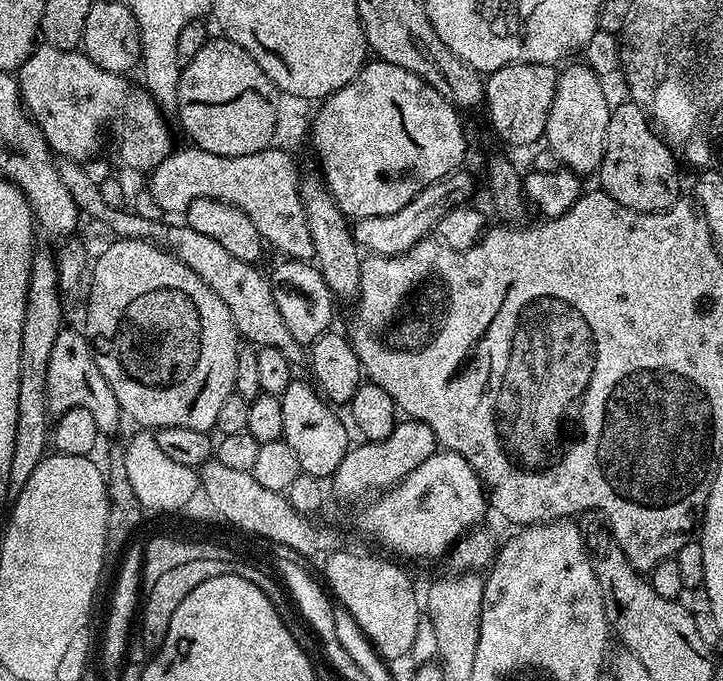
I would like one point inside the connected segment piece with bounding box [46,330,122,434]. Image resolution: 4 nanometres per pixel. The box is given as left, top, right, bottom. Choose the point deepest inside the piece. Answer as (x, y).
(73, 380)

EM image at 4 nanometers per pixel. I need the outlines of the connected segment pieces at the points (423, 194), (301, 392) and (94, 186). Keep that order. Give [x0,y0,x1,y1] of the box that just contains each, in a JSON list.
[[352,170,471,256],[279,378,349,478],[58,159,305,362]]

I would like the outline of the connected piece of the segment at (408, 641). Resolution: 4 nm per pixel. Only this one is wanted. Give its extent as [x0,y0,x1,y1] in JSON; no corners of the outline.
[323,550,422,661]

